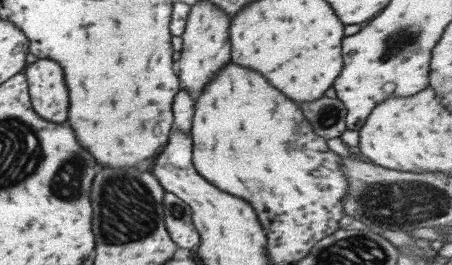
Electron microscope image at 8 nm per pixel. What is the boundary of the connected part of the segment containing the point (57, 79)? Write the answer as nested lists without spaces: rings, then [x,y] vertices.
[[[37,59],[26,65],[22,73],[34,113],[46,121],[62,123],[68,111],[68,93],[60,67],[54,61]]]

